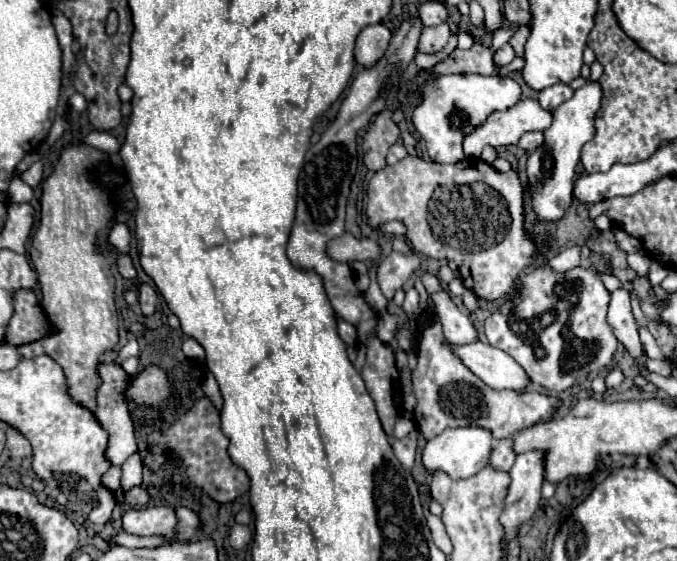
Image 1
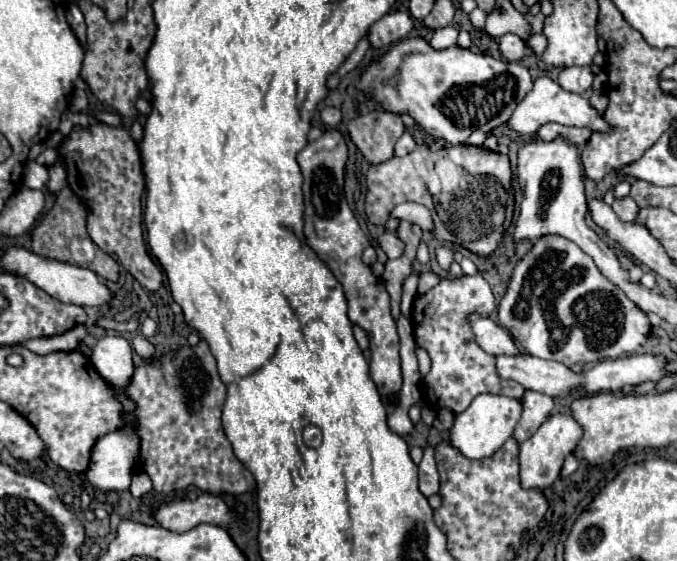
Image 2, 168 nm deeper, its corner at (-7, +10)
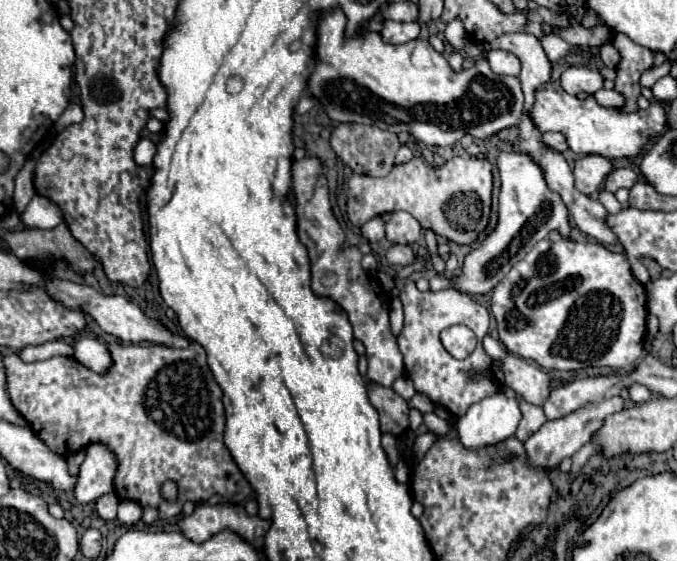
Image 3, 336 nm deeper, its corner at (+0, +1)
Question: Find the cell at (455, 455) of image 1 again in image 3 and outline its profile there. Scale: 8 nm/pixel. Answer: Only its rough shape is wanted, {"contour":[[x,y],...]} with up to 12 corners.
{"contour":[[501,387],[457,419],[467,449],[511,437],[521,421],[517,393]]}

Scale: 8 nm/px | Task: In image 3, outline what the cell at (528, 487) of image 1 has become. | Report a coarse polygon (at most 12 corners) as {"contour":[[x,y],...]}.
{"contour":[[617,397],[547,421],[525,441],[529,463],[551,469],[625,407]]}

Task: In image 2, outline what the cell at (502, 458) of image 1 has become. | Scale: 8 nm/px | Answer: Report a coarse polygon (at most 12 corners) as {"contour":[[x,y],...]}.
{"contour":[[526,390],[512,436],[526,442],[546,422],[554,402]]}

